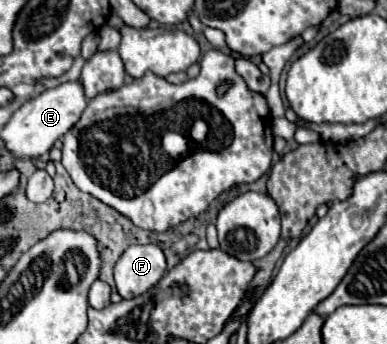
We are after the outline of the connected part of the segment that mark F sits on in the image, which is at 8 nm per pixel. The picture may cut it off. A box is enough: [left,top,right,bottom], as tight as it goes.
[114,244,166,298]

